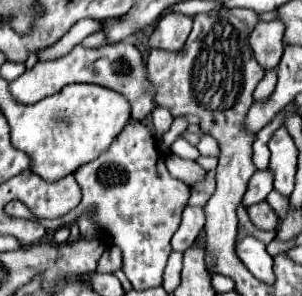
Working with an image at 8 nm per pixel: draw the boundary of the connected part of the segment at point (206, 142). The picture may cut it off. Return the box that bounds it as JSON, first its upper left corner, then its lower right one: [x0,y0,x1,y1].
[196,135,220,157]

